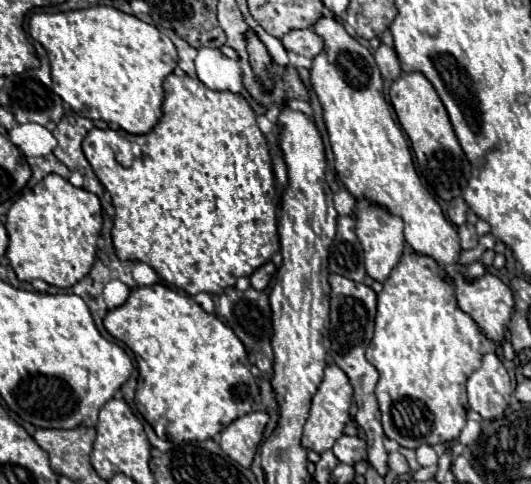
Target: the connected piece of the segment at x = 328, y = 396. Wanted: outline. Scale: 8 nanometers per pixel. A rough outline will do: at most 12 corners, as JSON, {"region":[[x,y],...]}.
{"region":[[326,366],[312,398],[302,446],[332,448],[350,420],[354,388]]}

